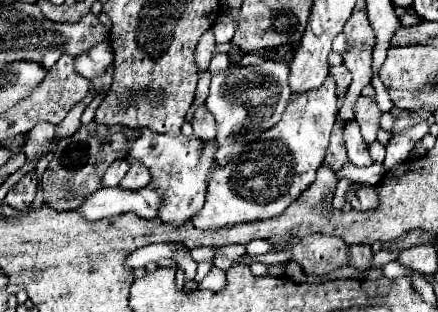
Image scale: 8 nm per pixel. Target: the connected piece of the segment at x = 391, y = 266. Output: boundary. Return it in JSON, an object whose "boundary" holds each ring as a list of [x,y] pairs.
{"boundary":[[[391,261],[383,267],[383,275],[389,277],[389,279],[395,279],[395,277],[401,277],[401,275],[407,275],[407,269],[399,263],[399,261]]]}

